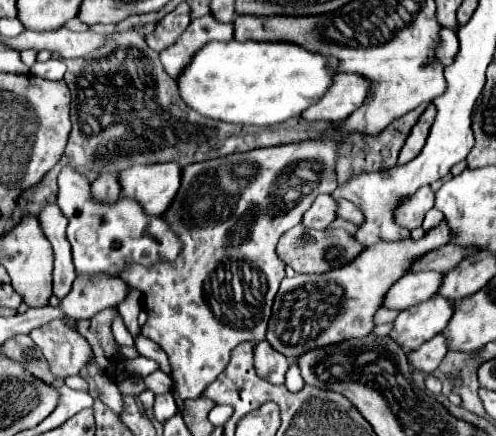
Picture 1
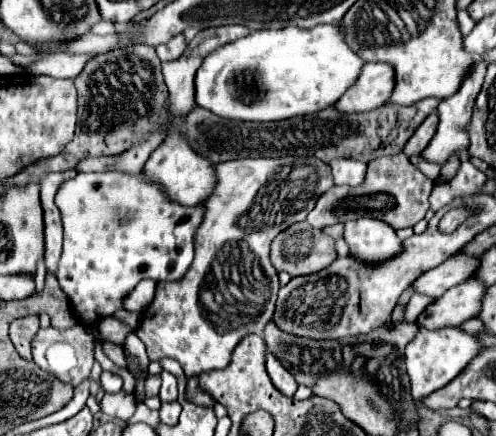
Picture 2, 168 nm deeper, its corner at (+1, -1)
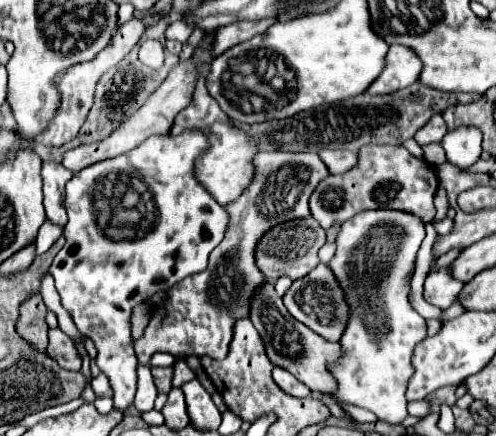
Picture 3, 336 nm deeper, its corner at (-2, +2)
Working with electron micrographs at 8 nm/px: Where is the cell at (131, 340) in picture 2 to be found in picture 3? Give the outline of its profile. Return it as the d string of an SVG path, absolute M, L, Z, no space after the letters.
M138 365L138 391L134 397L134 407L144 413L154 409L154 399L156 399L158 391L154 385L154 379L150 375L150 367L148 365Z

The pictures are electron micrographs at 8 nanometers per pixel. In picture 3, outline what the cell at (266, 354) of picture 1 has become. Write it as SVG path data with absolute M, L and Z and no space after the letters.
M274 367L272 369L272 379L274 383L288 395L304 399L310 395L310 389L304 383L298 383L298 379L294 379L294 375L290 375L288 371L282 371L282 367Z

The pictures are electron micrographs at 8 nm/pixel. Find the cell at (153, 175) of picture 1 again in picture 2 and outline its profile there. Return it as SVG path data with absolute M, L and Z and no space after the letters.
M179 134L165 138L163 144L155 152L151 152L149 160L145 162L143 176L151 182L157 182L163 188L163 192L167 194L167 198L181 206L201 204L203 198L207 198L207 194L211 194L211 190L215 188L213 164L207 162L207 158L195 154L187 146L187 142L183 142L183 138L179 138Z

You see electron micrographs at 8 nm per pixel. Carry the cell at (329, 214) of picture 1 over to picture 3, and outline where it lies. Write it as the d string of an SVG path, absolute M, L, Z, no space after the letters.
M366 145L358 151L358 163L342 175L328 175L310 195L310 213L322 229L344 223L366 209L410 211L430 223L436 215L434 193L438 189L436 167L416 159L402 145Z

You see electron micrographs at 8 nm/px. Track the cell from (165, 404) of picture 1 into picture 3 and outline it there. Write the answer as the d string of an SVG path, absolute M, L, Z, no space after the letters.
M184 359L176 361L176 365L174 365L174 379L172 379L172 385L174 385L174 387L180 387L182 383L192 381L192 379L196 379L196 373L186 365L186 361L184 361Z

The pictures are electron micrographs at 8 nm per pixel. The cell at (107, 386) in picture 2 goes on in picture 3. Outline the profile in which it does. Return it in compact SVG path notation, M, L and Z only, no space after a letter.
M100 373L98 376L94 377L92 380L92 388L96 397L112 397L113 391L110 387L108 377L104 373Z

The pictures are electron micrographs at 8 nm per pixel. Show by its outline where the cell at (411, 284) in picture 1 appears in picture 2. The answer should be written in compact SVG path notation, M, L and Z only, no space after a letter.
M455 254L455 256L447 258L443 264L439 264L437 268L421 274L411 284L411 288L417 294L429 296L429 298L439 298L451 286L465 282L473 274L473 270L477 270L475 258L463 258L463 254Z

